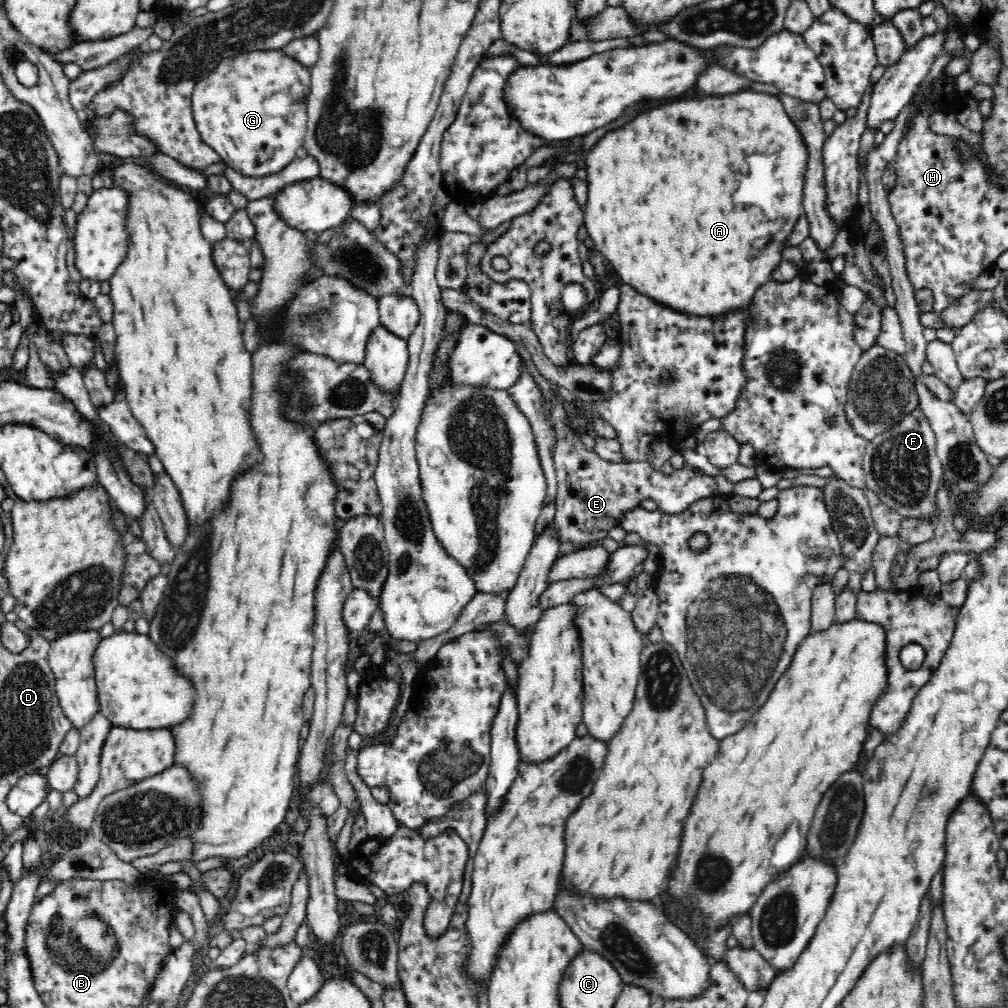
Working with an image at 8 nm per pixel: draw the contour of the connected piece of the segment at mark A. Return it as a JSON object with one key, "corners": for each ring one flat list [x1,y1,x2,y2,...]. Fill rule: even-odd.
{"corners":[[744,90,734,92,734,94,704,94,704,96,700,96,700,94,688,96,686,94,686,96,680,96,680,98,672,98,672,100,654,104,654,106,646,108,644,112,640,112,636,118,632,118,628,124,606,132,592,146,592,150,588,150,588,154,581,156,585,162,584,168,587,172,585,181,588,187,587,206,584,210,584,226,586,226,587,234,590,234,590,238,592,238,595,248,611,264,611,271,616,270,624,283,631,284,632,287,643,292,644,295,678,311,692,313,692,315,719,315,720,313,732,311,738,307,743,307,752,300,755,290,761,284,771,280,770,273,782,261,781,254,784,249,784,242,802,214,802,187,806,160,808,160,806,149,800,131,788,116,781,100,771,94,756,94,754,90],[756,148,778,148,778,162,780,162,780,148,782,148,782,154,784,154,782,158,784,158,784,168,786,168,786,186,783,186,784,196,776,196,775,198,775,208,778,208,776,220,770,220,764,214,762,208,736,204,734,198,732,198,732,194,738,188,736,174,748,170,746,156,752,154]]}

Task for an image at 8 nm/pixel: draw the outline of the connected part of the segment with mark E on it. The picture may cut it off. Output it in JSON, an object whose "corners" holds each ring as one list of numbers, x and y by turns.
{"corners":[[554,390,548,391,548,400,551,400,551,414,560,437,554,451,557,476,555,513,549,526,559,544,572,544,578,550,584,544,606,538,609,530,618,526,617,517,621,513,646,499,655,501,658,509,664,512,675,513,688,508,696,500,718,494,714,477,688,466,664,474,647,461,612,464,602,460,590,452,583,445,585,439,568,426,565,404]]}

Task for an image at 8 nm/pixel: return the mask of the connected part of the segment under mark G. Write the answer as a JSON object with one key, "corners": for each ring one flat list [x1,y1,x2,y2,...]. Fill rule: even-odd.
{"corners":[[256,50,224,59,193,90,192,112,196,128,204,143,220,154,227,167,246,176,274,174,302,154,308,122,305,100,310,83,309,69,279,50]]}

